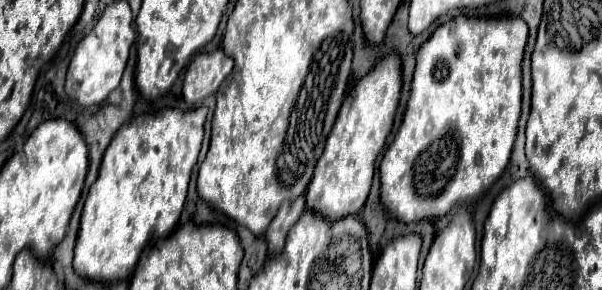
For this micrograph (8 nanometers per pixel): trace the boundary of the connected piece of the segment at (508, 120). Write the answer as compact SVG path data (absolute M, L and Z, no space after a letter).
M456 16L452 20L446 20L442 26L434 30L434 34L420 46L416 54L416 70L414 70L414 80L412 80L412 94L402 118L402 126L390 144L390 148L384 152L382 162L380 162L380 180L382 180L382 204L386 210L396 216L400 222L414 222L414 220L434 220L438 216L444 216L450 208L462 202L474 202L486 188L490 188L498 176L504 172L510 160L510 152L514 146L514 138L518 132L518 118L520 118L520 104L522 104L522 56L524 56L524 46L528 40L528 26L520 18L510 18L504 16L500 20L490 18L466 18L466 16Z

